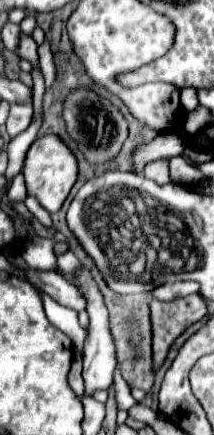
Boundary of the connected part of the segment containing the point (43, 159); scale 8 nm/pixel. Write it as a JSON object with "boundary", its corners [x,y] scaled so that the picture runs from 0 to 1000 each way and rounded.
{"boundary":[[[201,310],[182,320],[164,320],[164,329],[145,333],[145,343],[126,347],[126,366],[117,366],[117,384],[107,384],[107,402],[117,402],[117,425],[126,425],[126,444],[164,448],[173,462],[229,485],[257,490],[285,480],[294,462],[313,457],[332,430],[360,416],[369,402],[369,384],[360,384],[360,361],[341,356],[341,347],[313,338],[313,329],[257,310]]]}

